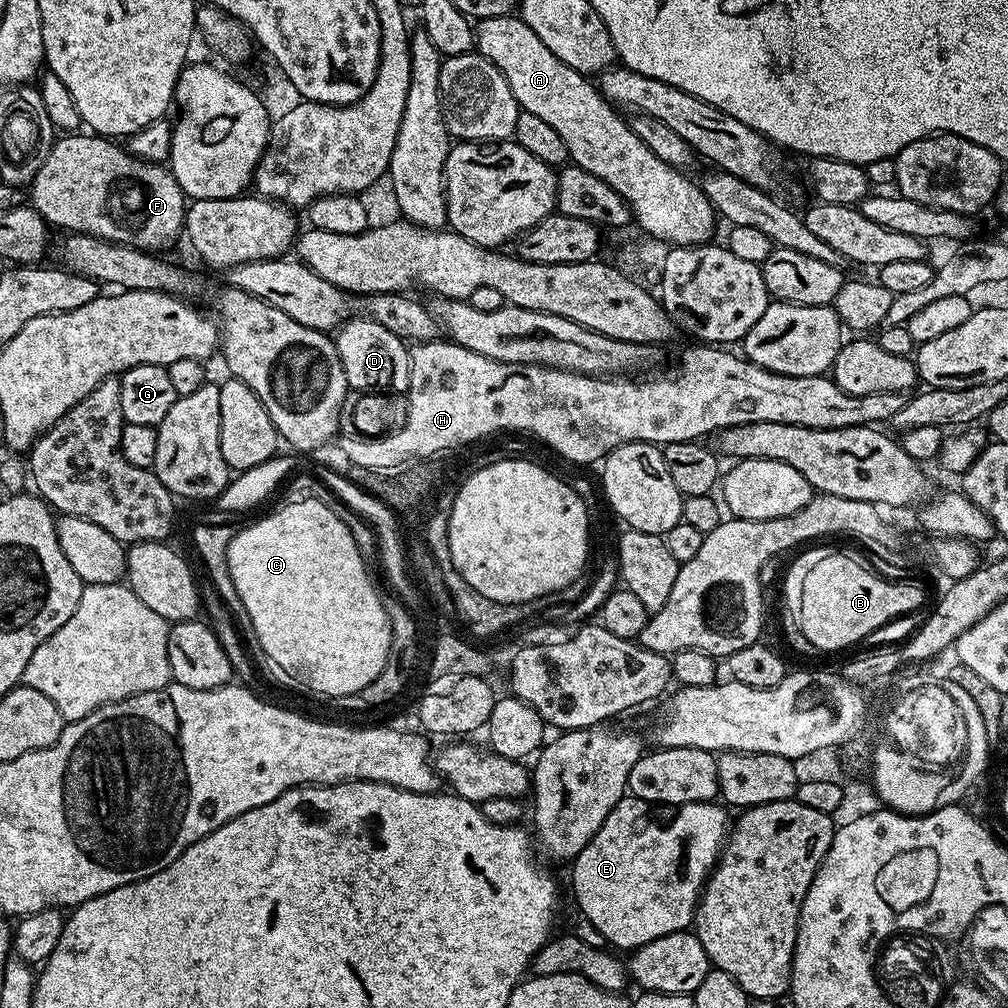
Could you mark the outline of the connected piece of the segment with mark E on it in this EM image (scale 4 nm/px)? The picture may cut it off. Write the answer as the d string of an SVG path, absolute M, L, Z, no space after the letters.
M625 794L616 803L614 810L610 810L610 814L606 818L606 822L602 822L598 834L594 834L594 838L590 838L588 845L577 854L575 860L571 861L570 868L572 868L572 892L576 895L577 906L584 911L585 918L596 927L597 934L613 944L608 943L613 949L628 948L627 950L635 950L646 946L647 943L654 942L658 938L662 938L666 934L683 932L693 927L696 919L696 906L700 902L701 892L704 891L704 882L712 875L712 870L716 867L724 841L730 831L730 816L728 820L727 811L729 812L729 809L720 802L690 802L689 804L679 805L673 811L676 813L668 820L667 814L664 813L667 811L657 811L648 801L640 800L637 796L631 794Z

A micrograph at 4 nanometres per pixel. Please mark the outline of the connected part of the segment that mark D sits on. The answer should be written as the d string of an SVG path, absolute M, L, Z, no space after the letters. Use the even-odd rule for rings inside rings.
M363 319L345 320L334 336L338 358L342 362L342 370L348 379L349 389L360 394L366 392L407 393L412 365L409 345L390 330L386 330L386 326L382 326L377 320Z

